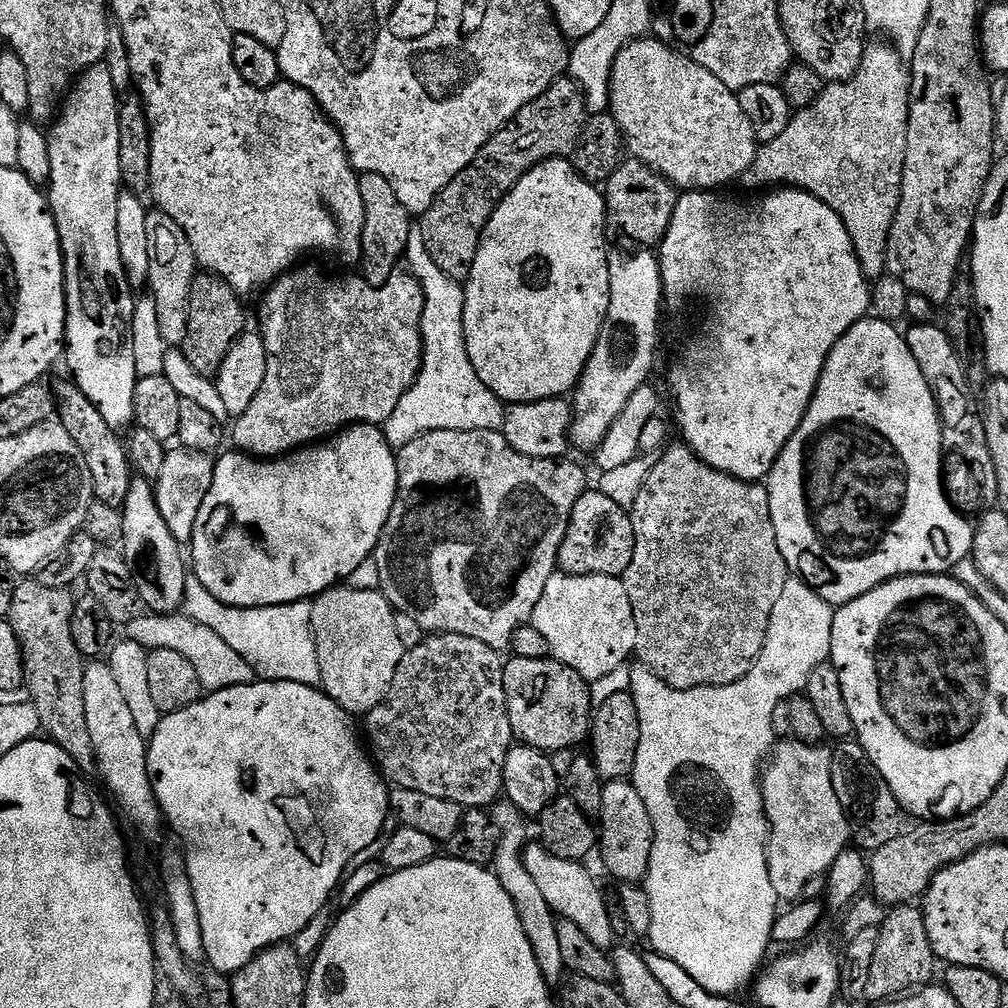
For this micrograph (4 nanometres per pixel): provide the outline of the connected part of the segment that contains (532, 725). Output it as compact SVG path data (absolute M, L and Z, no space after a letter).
M513 655L504 666L506 706L513 737L549 754L575 749L589 739L594 707L589 681L555 658L539 660Z

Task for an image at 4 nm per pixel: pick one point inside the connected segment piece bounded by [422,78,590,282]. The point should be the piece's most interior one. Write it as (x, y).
(549, 128)

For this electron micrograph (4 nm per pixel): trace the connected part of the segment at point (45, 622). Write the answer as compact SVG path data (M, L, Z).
M24 578L17 583L14 590L14 602L10 602L10 610L6 617L8 625L14 630L24 651L24 682L38 714L41 716L41 729L47 739L57 744L70 758L74 758L77 769L81 773L95 773L96 751L94 742L90 742L90 726L86 726L86 690L84 689L84 665L86 657L74 646L72 619L76 609L77 597L66 588L42 586L35 578Z

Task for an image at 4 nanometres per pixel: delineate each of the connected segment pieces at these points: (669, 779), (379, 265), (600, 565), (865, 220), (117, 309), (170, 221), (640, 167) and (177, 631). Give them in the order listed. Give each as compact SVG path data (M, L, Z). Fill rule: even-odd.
M790 578L774 606L774 614L770 618L770 630L764 643L764 649L754 662L754 666L738 682L717 688L678 690L670 687L666 682L662 682L662 678L655 676L646 667L636 666L631 669L630 691L634 698L634 706L638 706L640 741L638 742L638 758L634 762L634 770L630 779L638 790L638 794L642 794L642 802L646 802L646 814L650 814L650 822L654 826L650 866L648 875L642 881L642 887L648 892L650 898L650 930L647 939L652 940L658 955L665 956L672 964L677 964L684 976L694 978L694 982L698 982L698 986L702 986L713 996L732 996L739 993L736 991L746 987L748 983L749 987L753 983L754 977L761 971L762 965L765 963L764 955L767 954L768 948L770 949L772 944L774 922L782 901L780 895L774 890L774 882L770 882L770 870L768 869L768 819L764 816L764 799L760 793L762 769L774 747L772 725L775 708L779 704L791 700L792 697L801 695L805 691L810 674L813 674L816 667L831 657L835 617L833 605L827 604L810 585L805 584L799 578Z
M363 173L360 176L362 190L362 206L366 210L366 222L362 230L363 258L360 263L360 272L367 284L381 288L395 275L397 262L405 255L410 234L414 231L413 217L398 202L398 194L394 194L394 186L382 174Z
M585 490L582 498L578 498L578 506L574 506L574 514L570 518L570 526L566 530L566 538L562 538L559 571L568 576L619 576L630 566L634 558L634 526L629 509L618 506L613 499L599 490Z
M869 43L864 57L854 74L854 78L832 82L810 106L799 109L791 122L769 144L760 144L756 160L750 169L760 184L787 186L802 192L814 194L846 226L850 234L856 257L865 276L879 278L886 272L886 250L890 238L890 226L900 205L902 190L902 170L906 162L906 142L908 141L908 101L910 99L910 72L905 60L891 43Z
M104 62L98 63L93 68L87 68L76 81L74 87L67 93L62 105L62 111L55 117L50 131L47 133L50 152L50 176L46 185L48 207L54 214L54 222L58 226L58 238L64 255L64 297L66 298L66 330L64 331L64 343L66 345L66 360L68 356L68 368L72 371L71 379L98 406L98 414L106 418L111 428L123 430L133 427L135 416L135 386L138 381L136 367L134 366L134 334L132 323L134 322L134 306L137 297L134 289L128 281L128 271L122 266L122 250L118 246L118 198L122 191L122 181L119 166L119 112L121 101L114 90L113 79L110 78L110 70Z
M159 210L149 211L146 235L150 259L147 287L157 307L158 330L169 347L181 347L189 326L190 290L198 274L196 255L190 246L190 238L186 238L186 230L182 230L182 226L178 226L170 214Z
M625 159L618 170L605 181L605 204L607 206L609 223L615 228L625 228L631 238L644 248L657 247L664 240L665 230L669 228L670 219L673 218L674 207L677 206L680 194L664 176L658 175L652 168L640 160Z
M183 614L139 616L126 626L126 636L127 639L146 648L148 652L175 650L177 654L184 655L198 673L205 693L226 690L234 686L246 686L257 679L257 674L251 668L250 662L246 662L246 658L242 658L242 654L237 654L223 638L218 638L218 634L214 634L214 630L201 626L199 622L194 622Z

